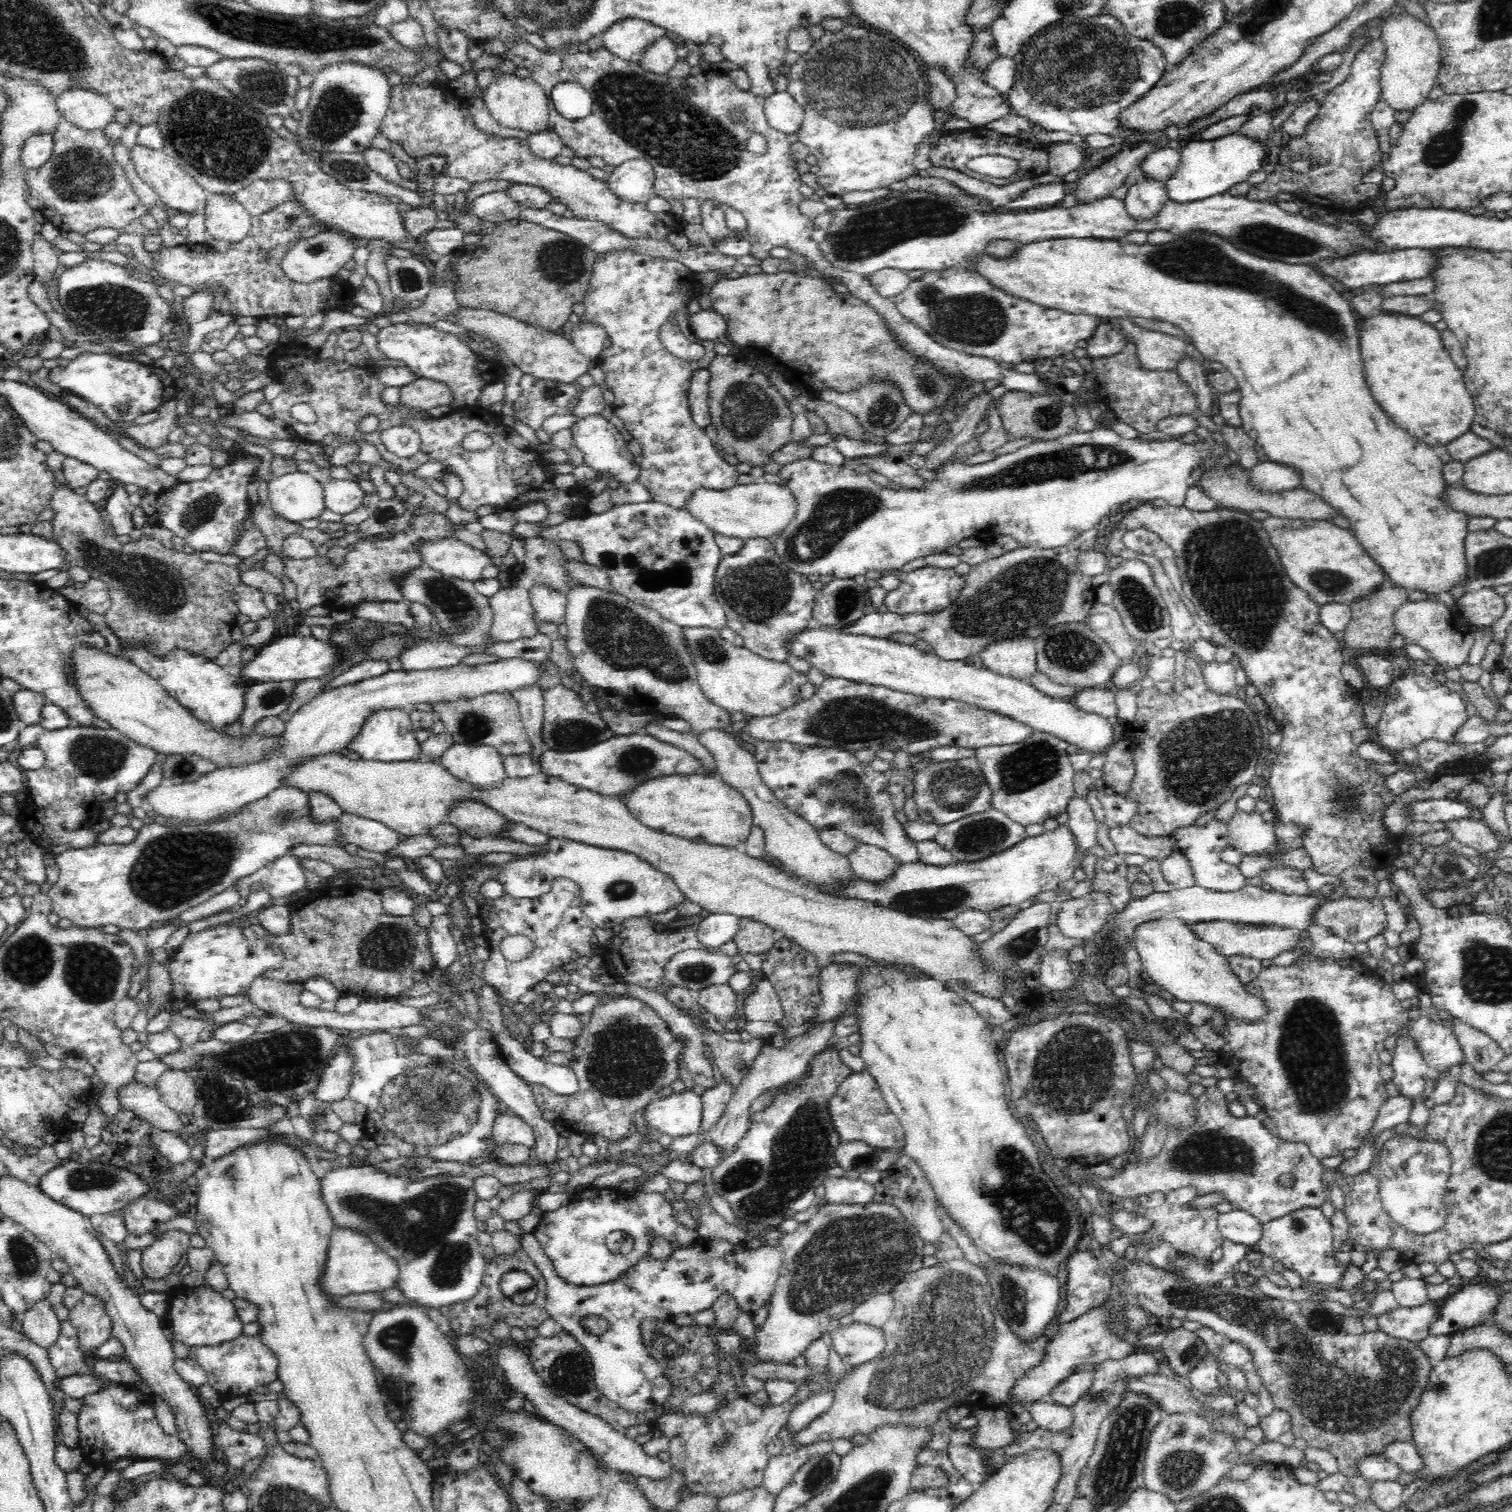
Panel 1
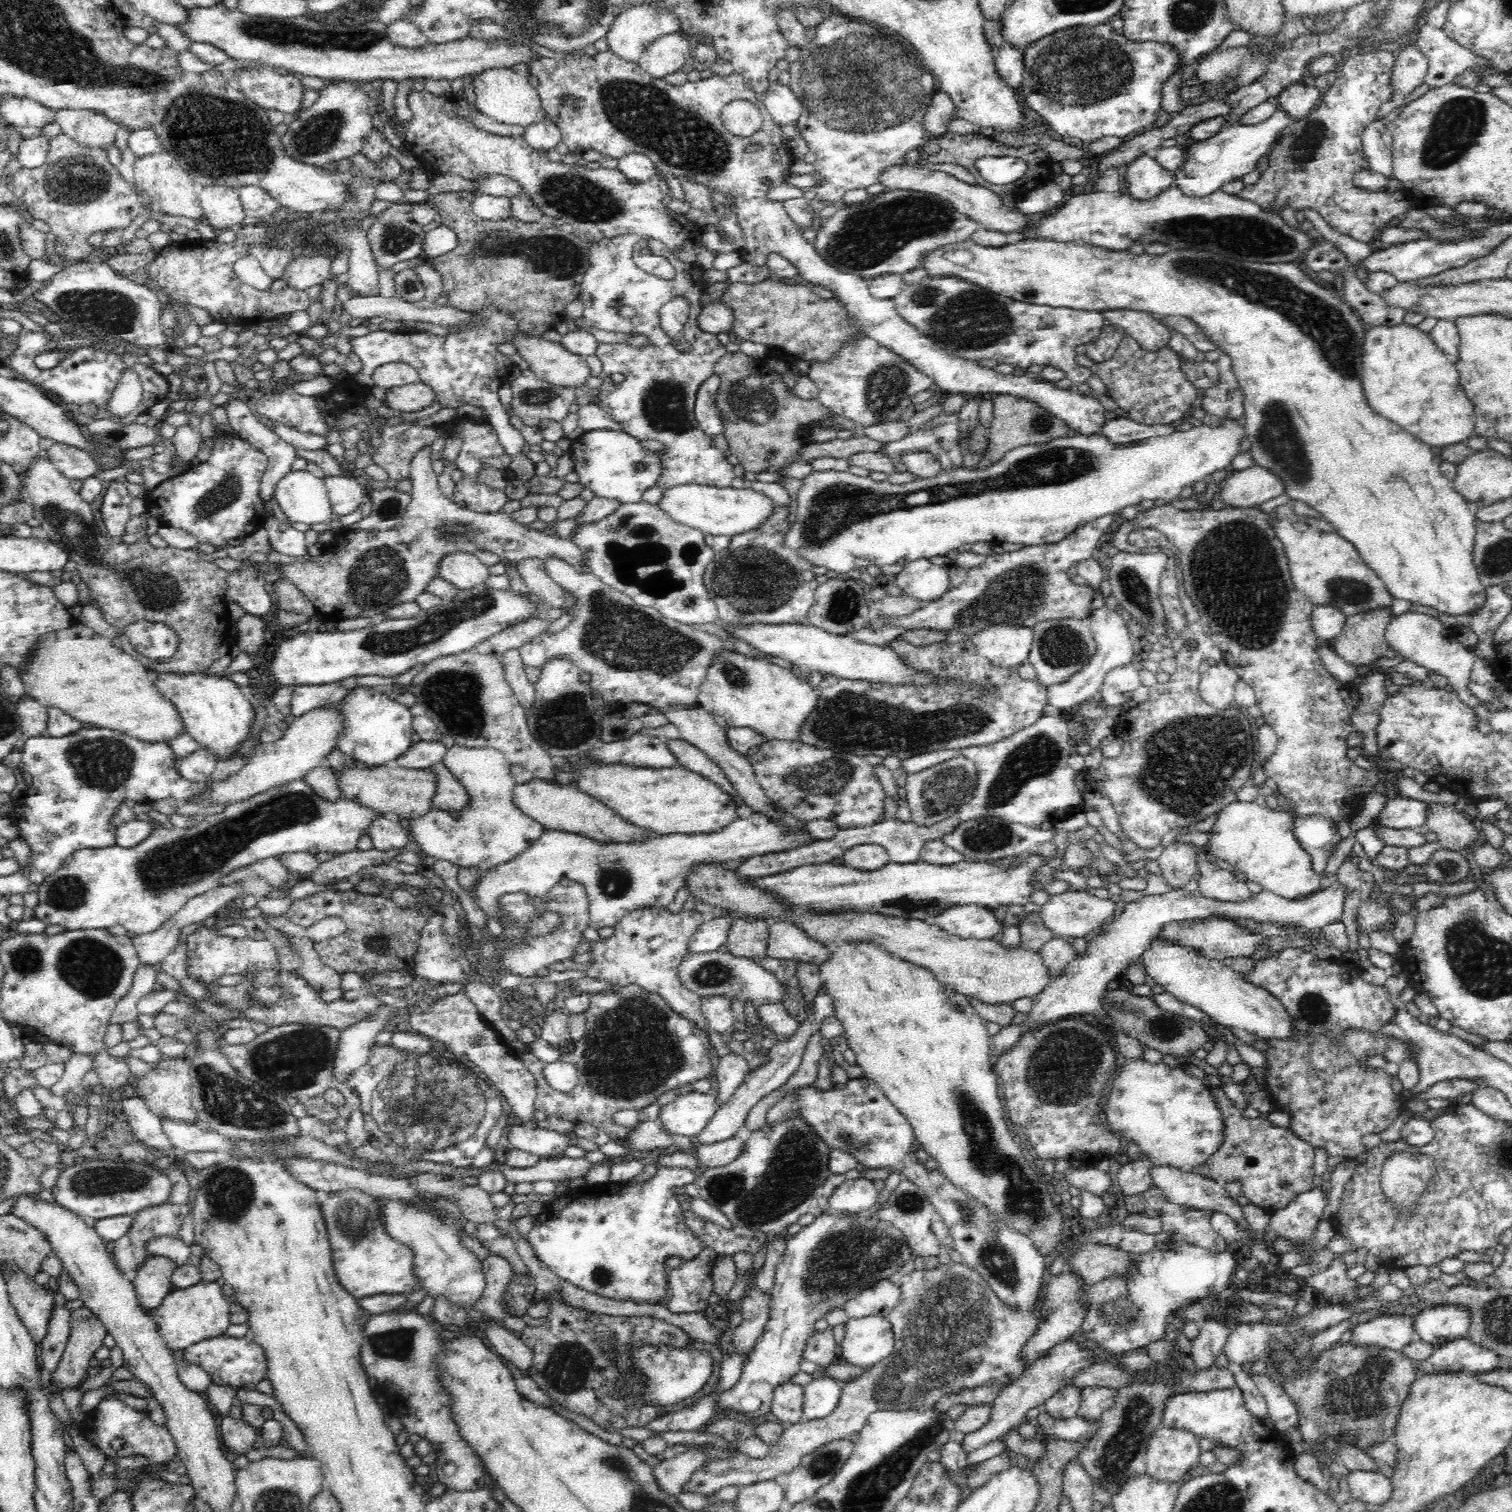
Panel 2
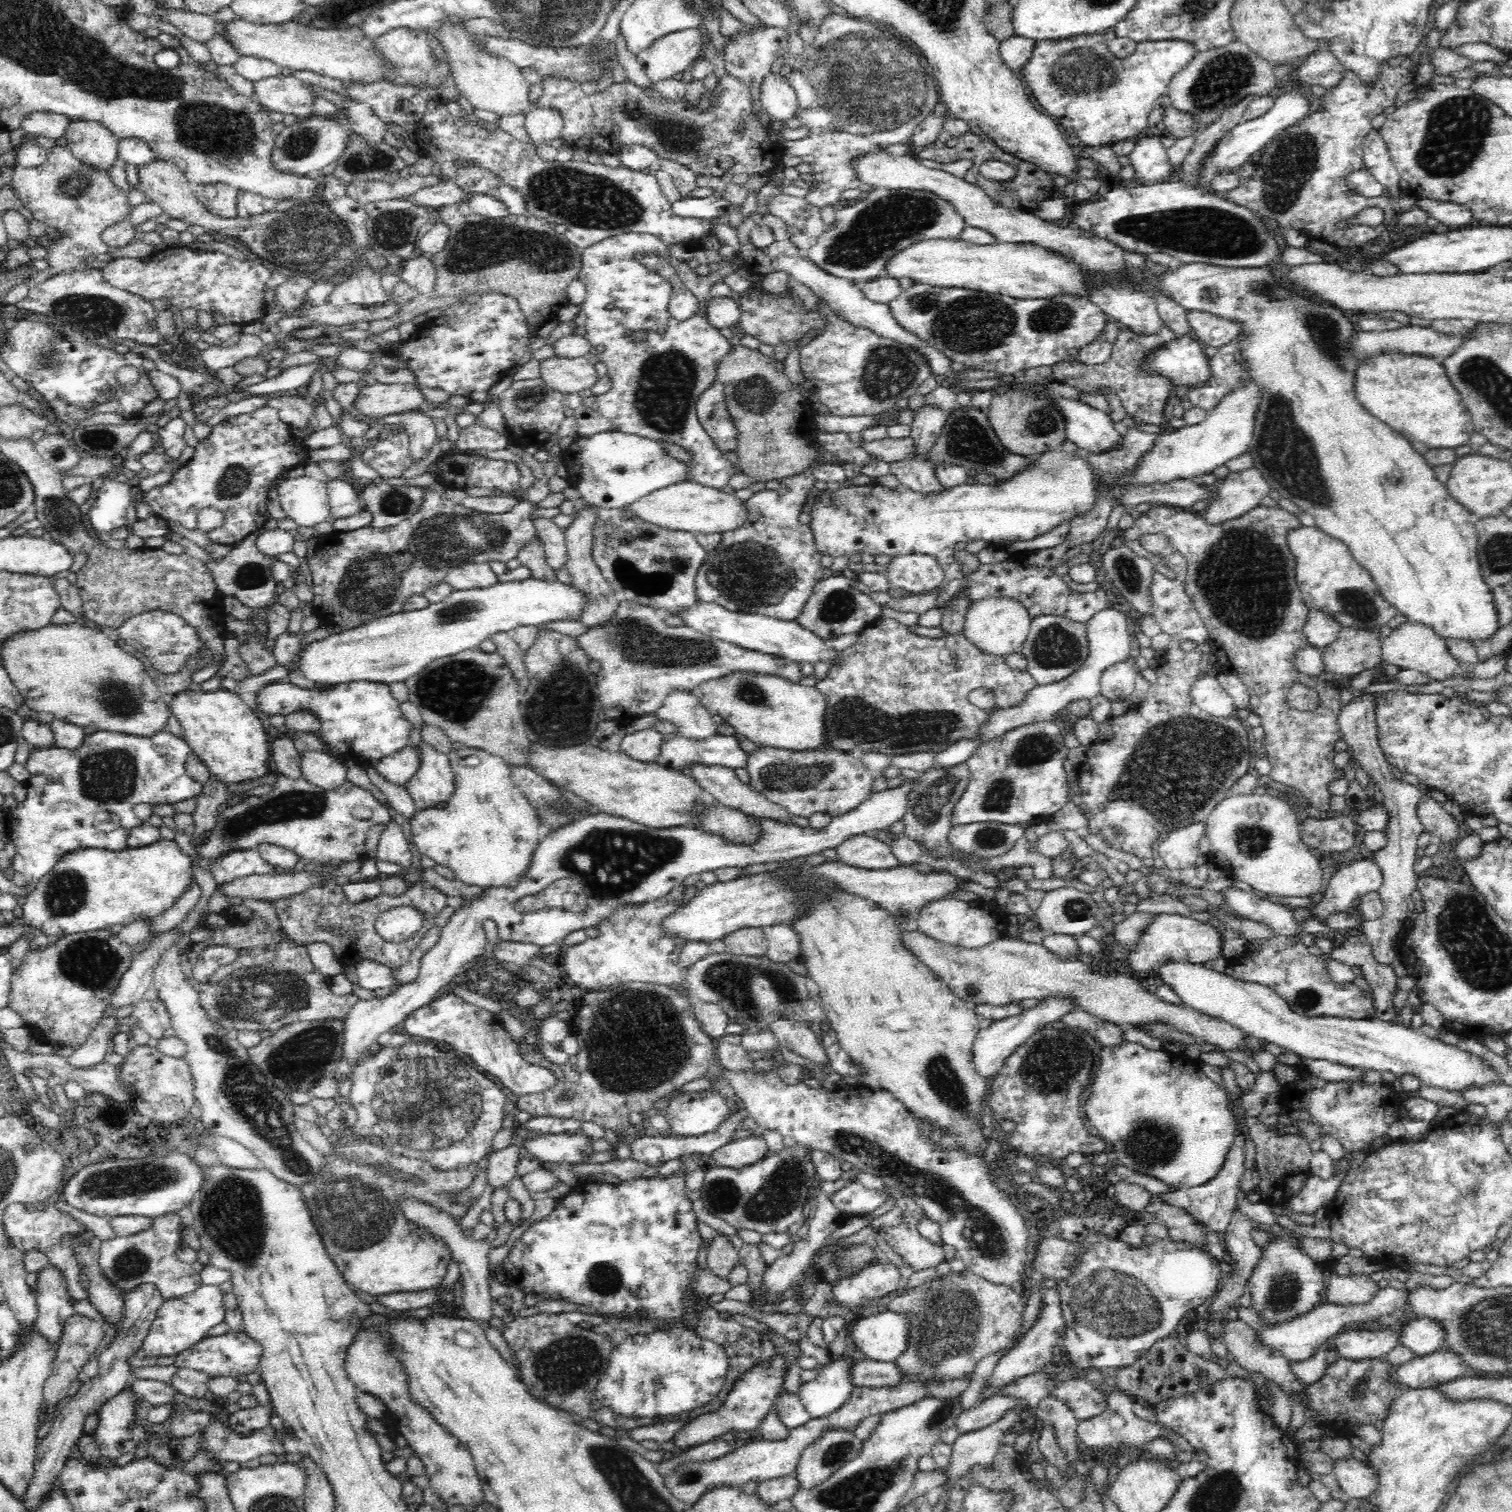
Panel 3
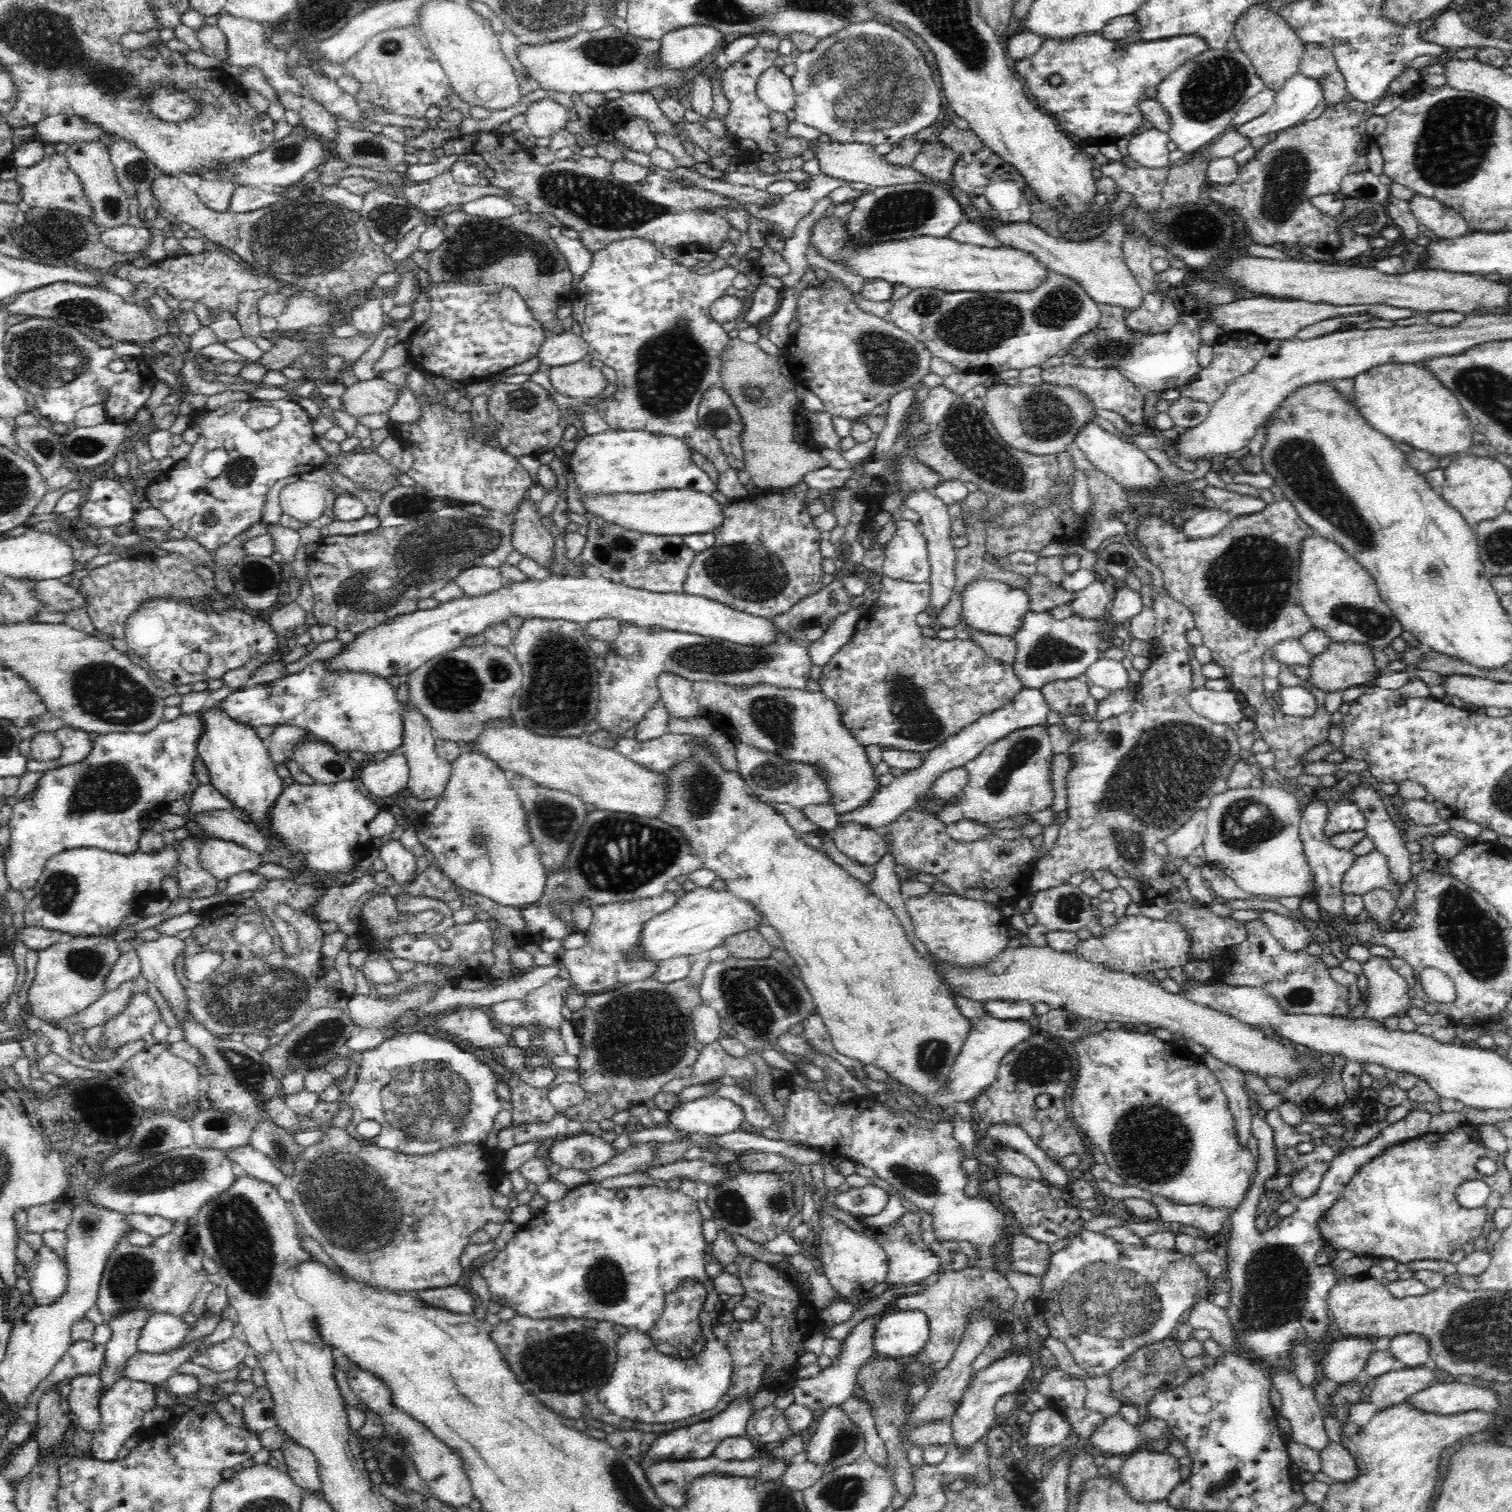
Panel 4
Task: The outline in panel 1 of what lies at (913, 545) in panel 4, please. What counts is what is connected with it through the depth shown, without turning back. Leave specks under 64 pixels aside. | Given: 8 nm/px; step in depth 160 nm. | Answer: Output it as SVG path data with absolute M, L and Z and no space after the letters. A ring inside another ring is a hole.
M950 565L945 568L924 567L916 568L916 570L910 572L902 571L898 577L900 584L896 589L886 594L884 604L886 604L888 610L903 615L913 612L939 611L956 600L966 580L966 576L956 573Z

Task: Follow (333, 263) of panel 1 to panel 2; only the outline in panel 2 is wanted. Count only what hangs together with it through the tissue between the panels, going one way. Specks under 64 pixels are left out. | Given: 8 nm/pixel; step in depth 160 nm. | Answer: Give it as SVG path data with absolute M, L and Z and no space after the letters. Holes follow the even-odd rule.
M328 255L298 256L285 269L283 280L294 291L305 291L322 285L331 273L333 258Z

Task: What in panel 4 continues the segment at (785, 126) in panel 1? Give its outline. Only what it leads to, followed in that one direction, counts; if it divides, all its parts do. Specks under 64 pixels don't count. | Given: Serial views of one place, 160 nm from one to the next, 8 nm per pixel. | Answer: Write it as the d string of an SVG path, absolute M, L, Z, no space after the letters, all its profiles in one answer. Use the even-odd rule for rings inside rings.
M773 64L757 76L756 90L757 98L776 112L785 113L796 104L791 78Z

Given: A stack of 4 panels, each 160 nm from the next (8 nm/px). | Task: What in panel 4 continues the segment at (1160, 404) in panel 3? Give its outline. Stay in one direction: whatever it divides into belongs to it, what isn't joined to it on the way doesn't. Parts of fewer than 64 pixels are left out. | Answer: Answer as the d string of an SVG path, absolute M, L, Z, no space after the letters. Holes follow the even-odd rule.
M1148 292L1140 308L1127 315L1128 327L1136 331L1165 331L1170 328L1180 311L1174 297L1167 292ZM1060 364L1060 366L1048 367L1040 372L1042 381L1047 384L1058 386L1072 385L1084 391L1086 395L1090 395L1090 399L1096 403L1098 408L1102 410L1110 410L1110 412L1118 412L1120 416L1130 422L1135 428L1144 428L1146 419L1144 419L1144 397L1146 393L1138 392L1136 385L1130 380L1124 379L1116 369L1092 369L1080 366L1071 366Z

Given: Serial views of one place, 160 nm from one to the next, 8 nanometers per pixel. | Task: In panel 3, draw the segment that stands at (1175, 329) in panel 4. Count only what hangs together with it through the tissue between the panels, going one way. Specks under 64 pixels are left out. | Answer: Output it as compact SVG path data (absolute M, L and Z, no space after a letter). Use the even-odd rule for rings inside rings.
M1108 318L1100 334L1090 344L1085 344L1078 350L1075 360L1088 365L1105 364L1110 360L1120 329L1120 324ZM1191 330L1174 337L1174 340L1165 342L1159 347L1153 348L1149 353L1145 354L1144 366L1140 371L1144 375L1150 377L1162 377L1168 379L1170 385L1195 387L1197 384L1204 383L1210 378L1210 366L1208 356L1204 351L1204 344L1200 339L1196 338Z

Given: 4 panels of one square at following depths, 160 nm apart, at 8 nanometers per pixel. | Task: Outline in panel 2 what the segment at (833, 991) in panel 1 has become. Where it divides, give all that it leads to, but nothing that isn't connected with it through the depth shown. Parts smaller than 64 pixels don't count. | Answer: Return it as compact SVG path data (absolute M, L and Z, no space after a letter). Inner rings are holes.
M821 988L816 998L809 1003L809 1009L810 1013L804 1022L800 1024L798 1032L796 1032L792 1038L776 1041L776 1043L769 1048L768 1060L761 1065L756 1065L749 1071L742 1081L742 1084L739 1084L736 1090L729 1096L729 1099L720 1105L720 1108L716 1110L716 1114L712 1116L712 1120L709 1120L704 1130L694 1137L696 1144L716 1144L717 1142L724 1142L724 1140L728 1138L735 1137L740 1128L745 1126L746 1118L748 1114L750 1114L751 1108L754 1108L754 1105L758 1104L764 1096L768 1096L770 1092L784 1086L784 1084L796 1074L796 1070L798 1070L803 1057L803 1048L806 1046L808 1037L812 1032L819 1030L821 1020L826 1015L833 1015L832 1001L830 1001L830 997L826 995L824 988Z

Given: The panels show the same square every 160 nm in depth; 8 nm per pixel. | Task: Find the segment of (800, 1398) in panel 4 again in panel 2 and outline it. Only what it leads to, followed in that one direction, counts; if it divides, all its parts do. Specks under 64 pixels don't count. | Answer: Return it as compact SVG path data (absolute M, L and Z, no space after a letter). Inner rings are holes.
M823 1374L803 1386L804 1420L828 1416L838 1406L842 1387L835 1378Z

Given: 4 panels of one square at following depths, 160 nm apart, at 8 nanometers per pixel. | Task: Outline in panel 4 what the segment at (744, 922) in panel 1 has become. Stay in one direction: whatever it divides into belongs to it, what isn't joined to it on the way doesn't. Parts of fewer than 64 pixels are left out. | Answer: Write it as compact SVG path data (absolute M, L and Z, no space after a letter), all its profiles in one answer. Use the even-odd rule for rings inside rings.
M750 929L742 931L724 940L723 946L734 958L760 960L770 957L773 946L761 935L762 930Z

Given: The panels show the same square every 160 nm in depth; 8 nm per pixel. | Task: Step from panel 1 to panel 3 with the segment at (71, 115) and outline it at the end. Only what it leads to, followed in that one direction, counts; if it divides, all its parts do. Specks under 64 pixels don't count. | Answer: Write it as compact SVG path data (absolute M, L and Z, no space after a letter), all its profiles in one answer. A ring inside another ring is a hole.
M76 121L65 134L67 147L82 164L109 175L117 162L118 141L107 128L98 123Z

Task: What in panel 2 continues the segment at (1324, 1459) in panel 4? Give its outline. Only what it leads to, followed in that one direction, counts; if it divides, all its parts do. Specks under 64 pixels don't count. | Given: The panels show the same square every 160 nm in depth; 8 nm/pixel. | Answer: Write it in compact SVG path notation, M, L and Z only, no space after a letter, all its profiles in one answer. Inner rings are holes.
M1350 1470L1342 1476L1350 1490L1350 1499L1377 1505L1388 1500L1392 1492L1392 1483L1389 1478L1383 1476L1380 1471Z

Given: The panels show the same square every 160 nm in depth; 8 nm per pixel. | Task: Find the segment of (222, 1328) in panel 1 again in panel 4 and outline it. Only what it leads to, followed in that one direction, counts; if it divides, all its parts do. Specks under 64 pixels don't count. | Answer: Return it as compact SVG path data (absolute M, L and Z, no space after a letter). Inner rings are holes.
M152 1314L140 1330L137 1350L152 1353L176 1350L192 1329L193 1325L178 1321L169 1314Z

